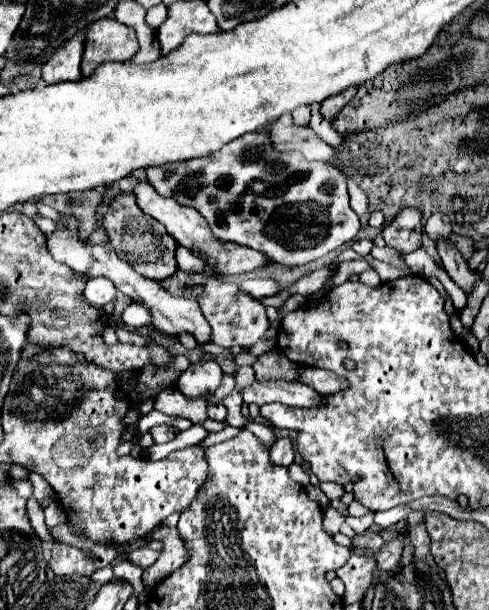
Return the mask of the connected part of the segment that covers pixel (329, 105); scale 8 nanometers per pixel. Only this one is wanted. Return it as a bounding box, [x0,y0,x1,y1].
[319,87,357,121]

